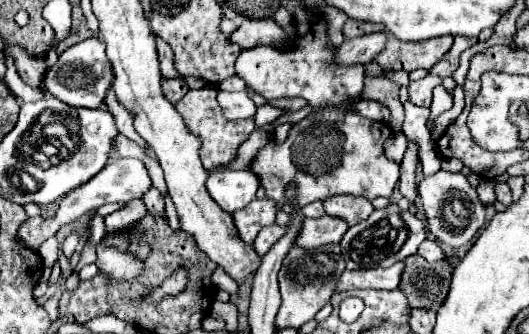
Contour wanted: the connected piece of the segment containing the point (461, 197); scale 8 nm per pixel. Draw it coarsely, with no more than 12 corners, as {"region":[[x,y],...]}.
{"region":[[440,169],[418,183],[428,231],[466,245],[486,205],[466,175]]}

